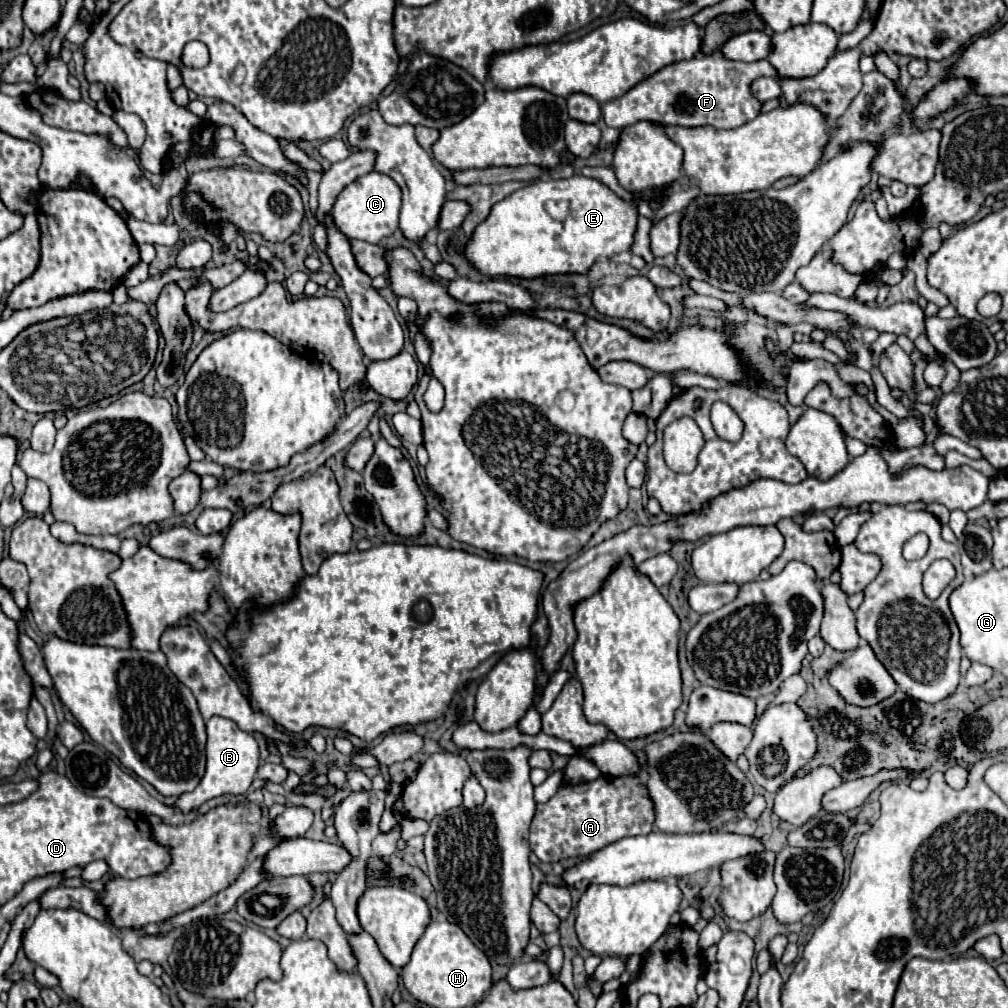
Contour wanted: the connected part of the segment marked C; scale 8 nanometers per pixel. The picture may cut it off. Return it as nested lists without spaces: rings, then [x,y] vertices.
[[[374,170],[360,176],[340,192],[332,208],[332,218],[334,218],[334,224],[340,228],[340,232],[344,232],[348,238],[380,244],[384,238],[388,238],[398,230],[400,204],[402,204],[400,186],[390,176]]]

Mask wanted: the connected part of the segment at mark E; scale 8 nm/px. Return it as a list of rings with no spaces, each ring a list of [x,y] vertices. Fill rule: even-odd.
[[[582,174],[558,180],[546,178],[494,204],[490,216],[474,230],[464,254],[486,276],[538,278],[568,272],[586,274],[596,258],[614,256],[632,248],[636,222],[636,204],[618,198],[596,178]],[[548,200],[570,200],[572,210],[568,218],[562,222],[552,220],[544,210]]]

